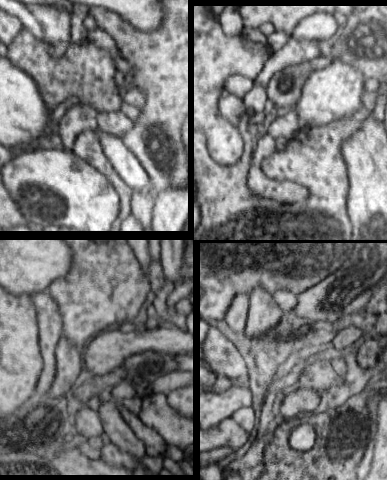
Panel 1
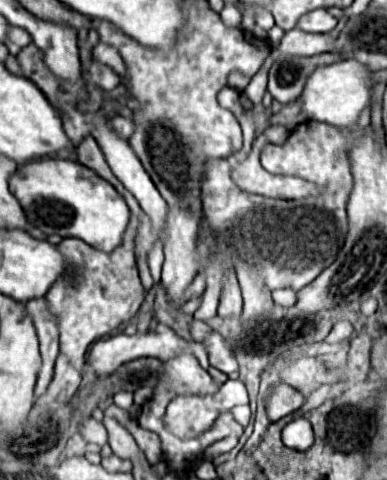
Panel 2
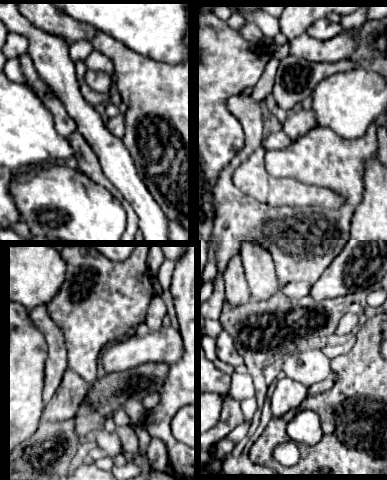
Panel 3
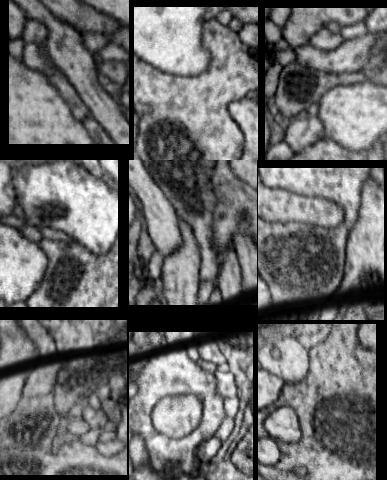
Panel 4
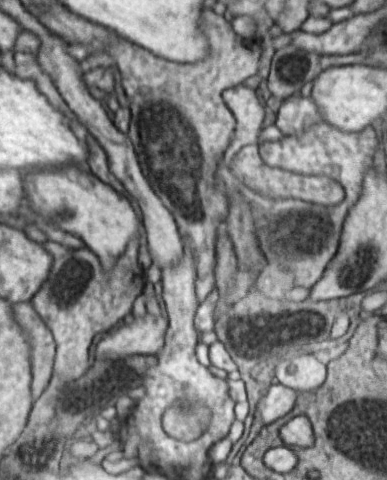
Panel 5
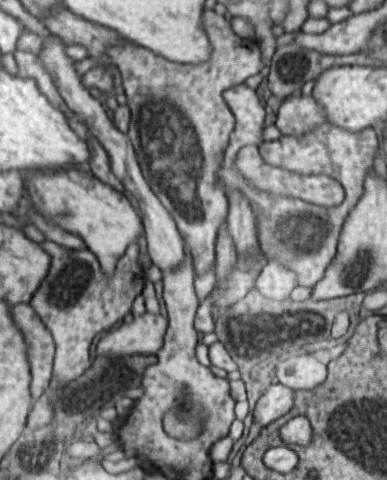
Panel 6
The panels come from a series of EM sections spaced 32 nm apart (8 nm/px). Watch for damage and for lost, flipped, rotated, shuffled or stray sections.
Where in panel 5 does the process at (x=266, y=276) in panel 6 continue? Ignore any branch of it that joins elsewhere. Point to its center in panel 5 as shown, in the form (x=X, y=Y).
(x=275, y=283)

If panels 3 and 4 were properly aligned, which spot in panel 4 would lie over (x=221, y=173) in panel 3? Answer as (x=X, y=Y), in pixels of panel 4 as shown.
(x=217, y=160)

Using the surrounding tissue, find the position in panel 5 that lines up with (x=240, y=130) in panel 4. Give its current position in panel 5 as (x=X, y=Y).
(x=233, y=116)

